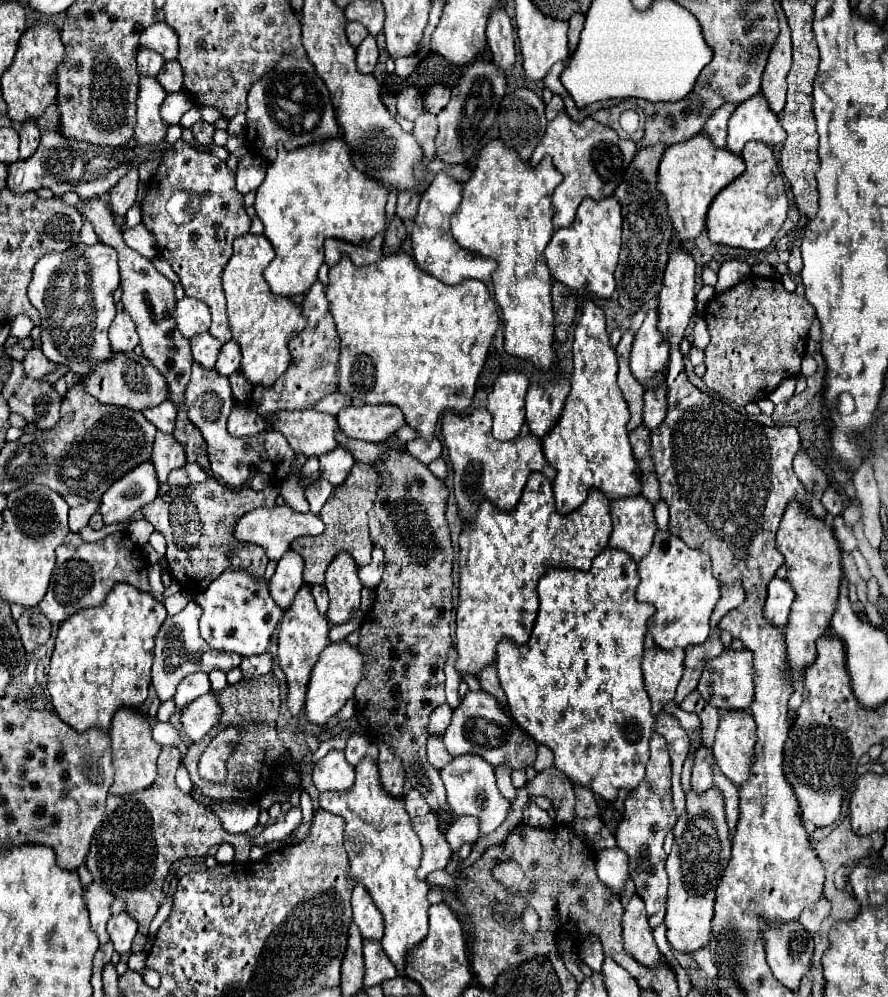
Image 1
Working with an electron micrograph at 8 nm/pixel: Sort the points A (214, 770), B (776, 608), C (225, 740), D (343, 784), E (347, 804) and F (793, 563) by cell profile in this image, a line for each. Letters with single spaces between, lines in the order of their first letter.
A C
B
D
E
F

